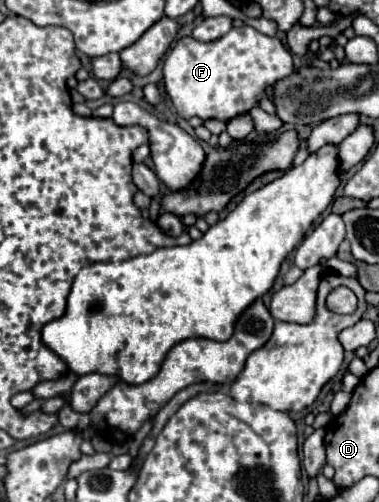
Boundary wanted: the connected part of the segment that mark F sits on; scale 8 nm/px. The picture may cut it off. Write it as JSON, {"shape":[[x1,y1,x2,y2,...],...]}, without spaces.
{"shape":[[249,25,231,29,227,35,211,43,201,43,201,41,195,41,193,37,183,37,169,51,163,65,165,91,171,97,177,115,183,119,191,119,193,115,197,115,203,121,213,117,221,121,229,121,237,115,247,113,251,107,259,105,259,99,265,95,265,89,269,85,275,85,279,79,291,73,293,73,293,59,289,49,277,37,267,37]]}

